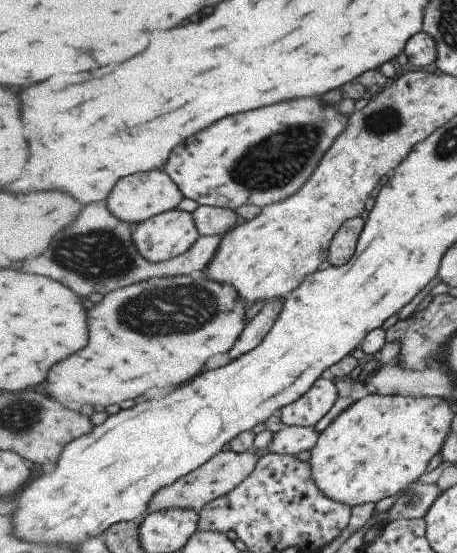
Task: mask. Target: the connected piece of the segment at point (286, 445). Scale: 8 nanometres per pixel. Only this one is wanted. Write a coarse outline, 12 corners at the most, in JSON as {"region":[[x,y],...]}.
{"region":[[287,426],[268,449],[279,455],[311,452],[316,426]]}

